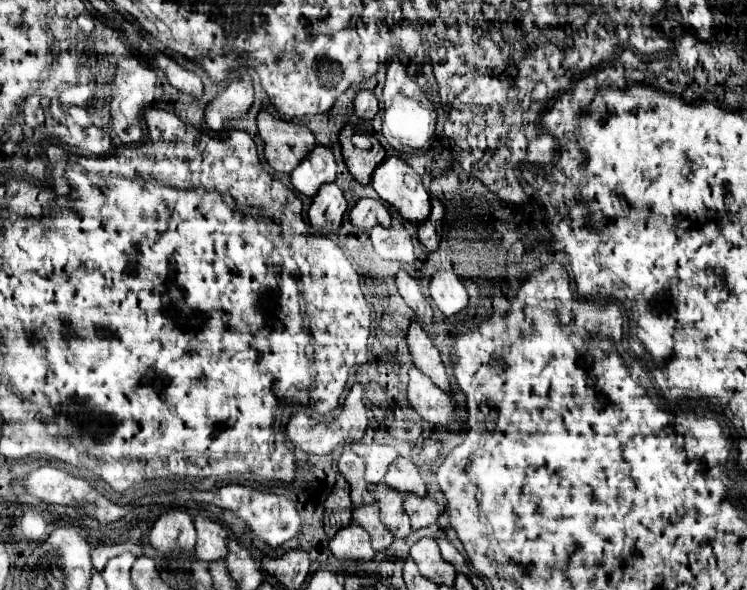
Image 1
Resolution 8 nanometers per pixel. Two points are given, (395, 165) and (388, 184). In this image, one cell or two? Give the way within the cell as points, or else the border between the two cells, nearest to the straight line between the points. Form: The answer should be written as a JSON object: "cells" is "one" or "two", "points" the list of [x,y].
{"cells":"one","points":[[392,175]]}

